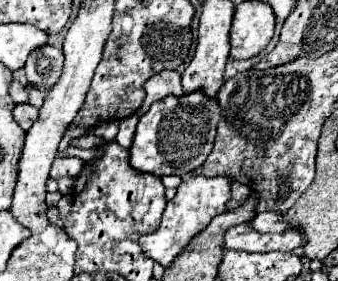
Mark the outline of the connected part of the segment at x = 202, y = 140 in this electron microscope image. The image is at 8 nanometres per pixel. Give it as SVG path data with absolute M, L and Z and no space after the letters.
M204 94L164 98L164 102L156 102L156 106L152 106L140 118L134 142L130 146L130 166L138 172L154 176L168 176L168 174L186 176L192 170L200 168L208 158L208 154L212 152L218 122L220 122L218 102L204 98Z

